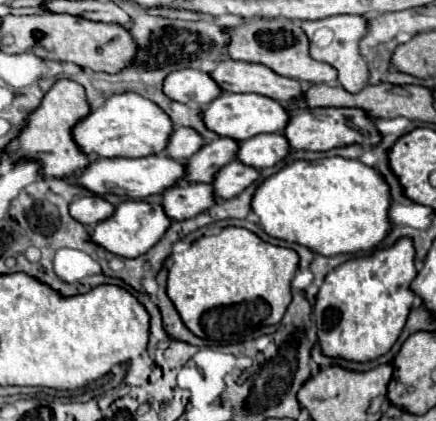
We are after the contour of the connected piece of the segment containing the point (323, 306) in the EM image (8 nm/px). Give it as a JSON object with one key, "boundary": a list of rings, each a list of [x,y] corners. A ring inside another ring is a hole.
{"boundary":[[[401,237],[387,249],[353,257],[335,267],[325,277],[315,305],[317,337],[323,353],[349,361],[371,361],[385,355],[401,335],[415,301],[411,291],[415,275],[415,247],[409,237]]]}

